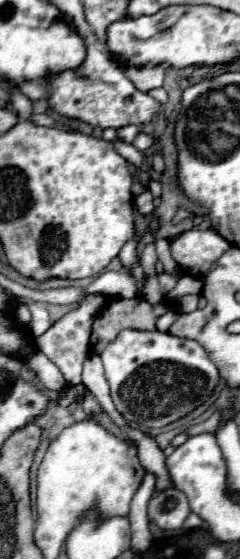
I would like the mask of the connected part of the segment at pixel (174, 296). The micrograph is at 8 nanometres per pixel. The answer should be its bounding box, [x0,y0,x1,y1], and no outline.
[163,276,203,302]

